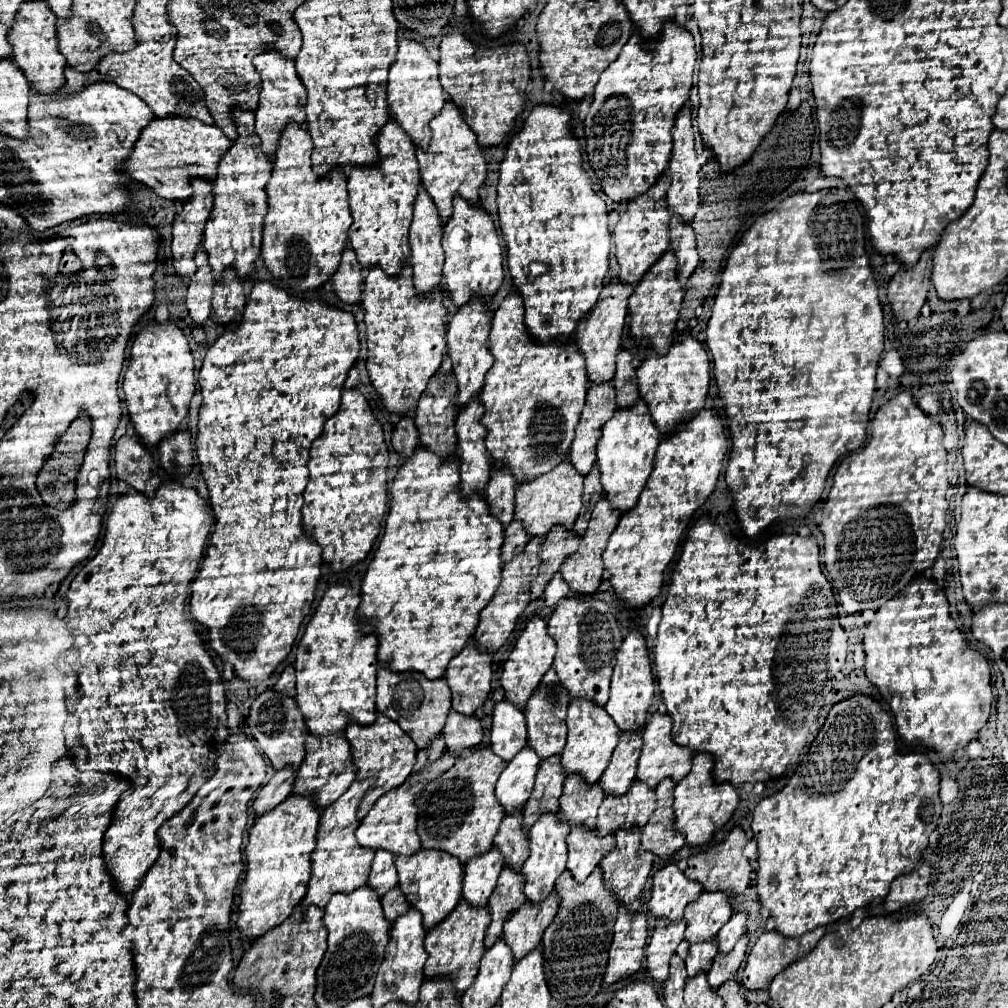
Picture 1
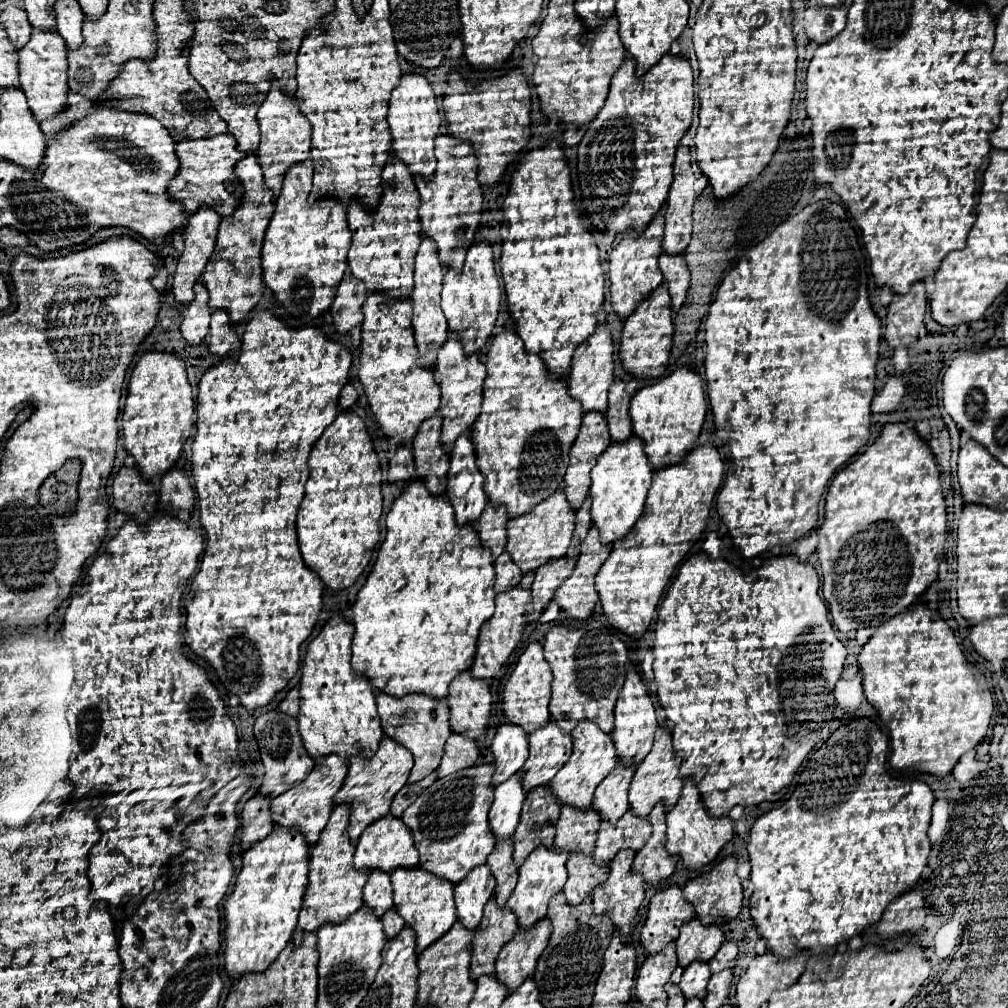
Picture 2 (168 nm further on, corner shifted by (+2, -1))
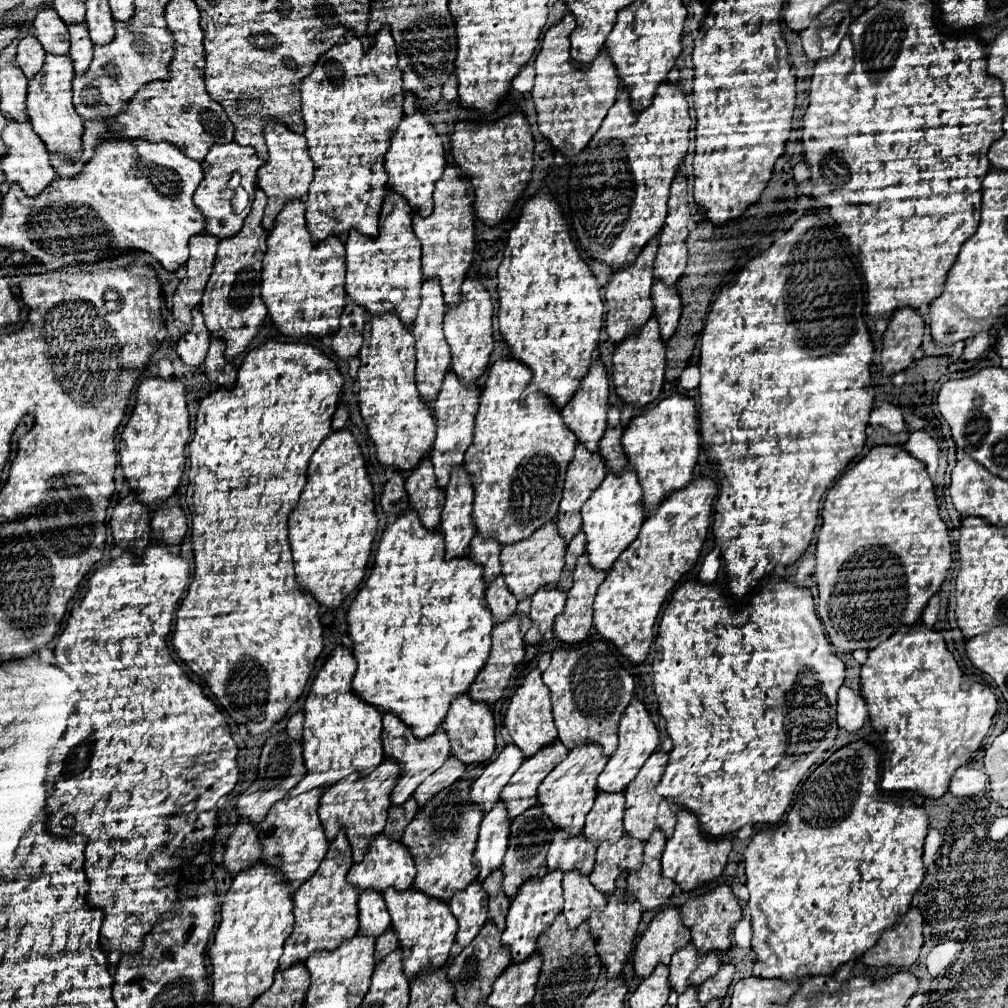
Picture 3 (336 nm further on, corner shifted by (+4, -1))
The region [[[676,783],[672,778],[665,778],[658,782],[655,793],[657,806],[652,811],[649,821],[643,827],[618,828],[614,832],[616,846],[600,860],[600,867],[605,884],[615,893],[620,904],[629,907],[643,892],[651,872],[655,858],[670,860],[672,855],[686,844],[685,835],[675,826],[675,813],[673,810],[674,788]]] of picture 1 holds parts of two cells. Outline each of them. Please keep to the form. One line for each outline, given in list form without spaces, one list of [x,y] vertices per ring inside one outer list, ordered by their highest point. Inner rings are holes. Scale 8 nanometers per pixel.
[[[672,778],[658,782],[655,793],[657,806],[652,811],[649,821],[641,830],[640,852],[650,851],[655,858],[670,860],[672,855],[686,844],[685,835],[675,826],[673,810],[674,788],[676,783]]]
[[[642,827],[618,828],[614,832],[616,839],[616,846],[600,860],[598,867],[600,867],[605,884],[612,892],[615,893],[620,904],[629,907],[643,892],[648,879],[649,872],[651,872],[654,864],[655,856],[650,851],[640,852],[640,839]]]

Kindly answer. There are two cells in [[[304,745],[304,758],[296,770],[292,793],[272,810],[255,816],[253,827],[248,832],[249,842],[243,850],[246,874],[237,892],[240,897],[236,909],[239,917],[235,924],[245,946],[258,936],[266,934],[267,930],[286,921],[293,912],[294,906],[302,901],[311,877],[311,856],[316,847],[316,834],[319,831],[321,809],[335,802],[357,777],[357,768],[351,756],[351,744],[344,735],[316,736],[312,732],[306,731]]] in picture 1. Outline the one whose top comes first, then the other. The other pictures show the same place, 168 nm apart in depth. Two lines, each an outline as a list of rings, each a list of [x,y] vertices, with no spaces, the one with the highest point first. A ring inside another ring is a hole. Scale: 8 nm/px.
[[[310,731],[304,735],[304,758],[296,770],[295,785],[292,793],[310,795],[316,807],[323,809],[344,794],[347,787],[356,780],[357,768],[351,756],[351,744],[344,735],[328,734],[316,736]]]
[[[291,793],[277,804],[272,810],[255,816],[255,822],[249,830],[249,842],[243,850],[245,859],[245,879],[238,890],[238,919],[235,928],[240,933],[240,938],[245,946],[253,939],[267,933],[267,930],[282,924],[293,912],[294,906],[302,901],[305,896],[309,879],[311,877],[311,856],[316,847],[316,834],[319,831],[321,809],[316,807],[316,802],[302,793]]]

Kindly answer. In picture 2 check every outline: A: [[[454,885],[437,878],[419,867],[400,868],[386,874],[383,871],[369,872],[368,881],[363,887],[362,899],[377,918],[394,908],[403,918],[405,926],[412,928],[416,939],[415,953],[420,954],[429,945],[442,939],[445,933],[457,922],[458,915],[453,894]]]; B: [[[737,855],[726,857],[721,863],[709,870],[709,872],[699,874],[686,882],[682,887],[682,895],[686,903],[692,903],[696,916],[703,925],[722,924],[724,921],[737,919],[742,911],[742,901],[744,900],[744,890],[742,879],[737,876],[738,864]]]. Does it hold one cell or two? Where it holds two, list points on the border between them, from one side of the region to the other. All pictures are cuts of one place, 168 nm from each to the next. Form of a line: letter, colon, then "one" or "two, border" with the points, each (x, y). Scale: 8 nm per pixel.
A: two, border (390, 874), (389, 879), (394, 907)
B: one

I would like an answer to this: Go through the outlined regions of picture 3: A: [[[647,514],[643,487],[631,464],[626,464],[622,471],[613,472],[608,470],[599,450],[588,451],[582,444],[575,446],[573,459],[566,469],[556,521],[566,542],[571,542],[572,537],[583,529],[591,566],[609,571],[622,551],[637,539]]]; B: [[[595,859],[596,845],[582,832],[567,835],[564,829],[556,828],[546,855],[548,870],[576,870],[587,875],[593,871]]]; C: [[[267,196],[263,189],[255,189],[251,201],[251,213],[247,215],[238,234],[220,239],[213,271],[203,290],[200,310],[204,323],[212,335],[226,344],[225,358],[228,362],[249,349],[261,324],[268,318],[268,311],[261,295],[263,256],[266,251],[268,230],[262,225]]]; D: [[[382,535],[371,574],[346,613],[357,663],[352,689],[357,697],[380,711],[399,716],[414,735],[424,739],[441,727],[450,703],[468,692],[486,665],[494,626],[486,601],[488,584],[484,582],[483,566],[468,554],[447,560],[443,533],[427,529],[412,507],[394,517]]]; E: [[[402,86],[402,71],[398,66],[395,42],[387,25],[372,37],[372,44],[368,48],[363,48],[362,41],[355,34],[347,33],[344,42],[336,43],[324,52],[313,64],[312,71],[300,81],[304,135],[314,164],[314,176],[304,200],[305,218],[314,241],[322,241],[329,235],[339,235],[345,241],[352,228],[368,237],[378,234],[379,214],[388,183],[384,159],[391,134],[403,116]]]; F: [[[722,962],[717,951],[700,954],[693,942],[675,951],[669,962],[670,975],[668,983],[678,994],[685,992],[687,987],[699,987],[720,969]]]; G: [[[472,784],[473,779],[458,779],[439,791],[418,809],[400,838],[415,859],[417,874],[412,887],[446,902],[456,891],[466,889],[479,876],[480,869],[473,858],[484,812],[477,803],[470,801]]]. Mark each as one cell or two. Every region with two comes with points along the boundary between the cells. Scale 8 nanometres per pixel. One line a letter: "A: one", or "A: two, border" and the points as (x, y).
A: two, border (608, 470), (580, 507), (582, 528)
B: one
C: one
D: one
E: one
F: one
G: one

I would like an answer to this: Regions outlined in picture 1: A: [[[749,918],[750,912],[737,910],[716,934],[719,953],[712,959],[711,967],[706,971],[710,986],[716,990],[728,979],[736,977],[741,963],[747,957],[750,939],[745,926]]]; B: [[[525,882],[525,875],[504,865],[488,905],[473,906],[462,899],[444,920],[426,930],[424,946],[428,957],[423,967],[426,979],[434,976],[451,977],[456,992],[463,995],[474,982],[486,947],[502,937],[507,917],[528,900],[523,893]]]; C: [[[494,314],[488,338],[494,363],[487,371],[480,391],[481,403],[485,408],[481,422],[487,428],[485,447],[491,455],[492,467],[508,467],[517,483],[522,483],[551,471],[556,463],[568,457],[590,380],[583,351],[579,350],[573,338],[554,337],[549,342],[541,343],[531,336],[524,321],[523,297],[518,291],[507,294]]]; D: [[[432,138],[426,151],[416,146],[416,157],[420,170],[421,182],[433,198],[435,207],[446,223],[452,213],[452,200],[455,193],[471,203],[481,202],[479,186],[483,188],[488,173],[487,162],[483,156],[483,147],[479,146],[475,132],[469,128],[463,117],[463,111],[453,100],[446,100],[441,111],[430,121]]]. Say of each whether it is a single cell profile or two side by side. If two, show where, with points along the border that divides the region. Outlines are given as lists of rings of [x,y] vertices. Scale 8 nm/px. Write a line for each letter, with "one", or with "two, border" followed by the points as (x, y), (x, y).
A: two, border (745, 931), (729, 950), (719, 952)
B: two, border (488, 905), (490, 921), (483, 938), (486, 946)
C: one
D: one

